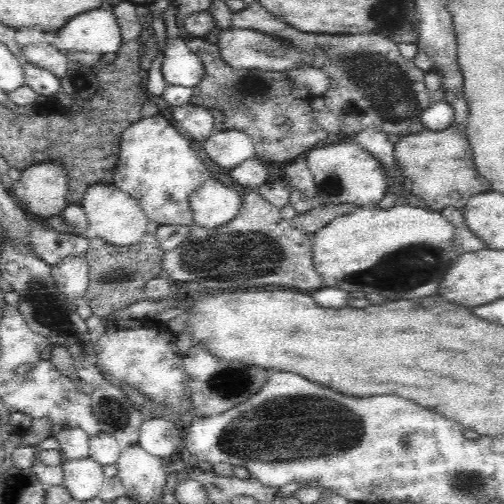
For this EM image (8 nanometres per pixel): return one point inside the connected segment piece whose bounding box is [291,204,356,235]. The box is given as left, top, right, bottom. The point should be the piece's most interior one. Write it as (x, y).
(310, 222)

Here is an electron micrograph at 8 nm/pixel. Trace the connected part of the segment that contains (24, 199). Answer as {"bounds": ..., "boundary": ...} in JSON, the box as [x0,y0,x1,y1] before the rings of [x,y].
{"bounds":[10,162,69,218],"boundary":[[[38,162],[21,171],[15,185],[10,186],[12,198],[18,206],[30,214],[44,218],[59,215],[69,205],[66,200],[68,175],[61,164],[54,162]]]}

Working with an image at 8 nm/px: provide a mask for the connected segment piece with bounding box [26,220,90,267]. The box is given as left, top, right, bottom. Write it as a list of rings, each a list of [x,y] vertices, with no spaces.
[[[30,220],[29,246],[36,256],[51,267],[88,251],[90,240],[84,235],[65,233]]]

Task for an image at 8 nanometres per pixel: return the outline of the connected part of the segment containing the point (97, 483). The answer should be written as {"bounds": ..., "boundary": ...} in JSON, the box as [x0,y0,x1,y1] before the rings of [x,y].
{"bounds":[63,458,103,503],"boundary":[[[92,458],[64,461],[63,485],[80,503],[96,498],[103,486],[103,467]]]}

